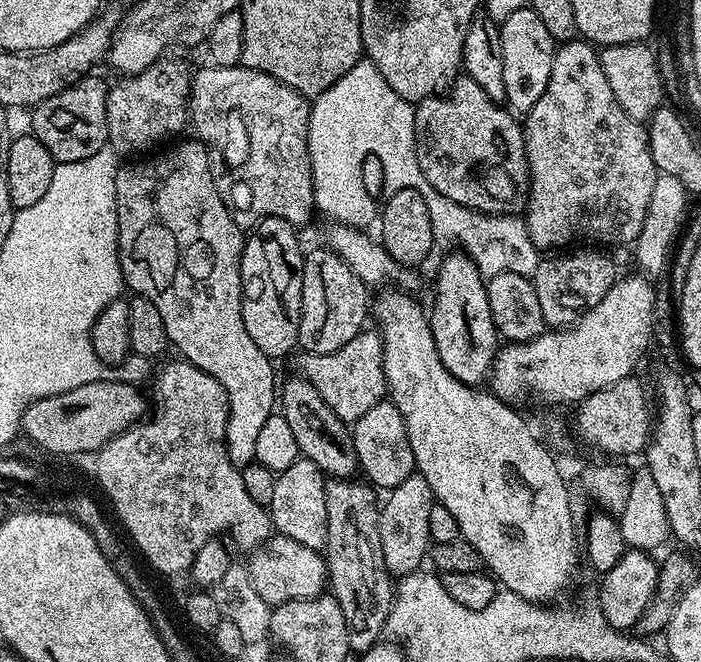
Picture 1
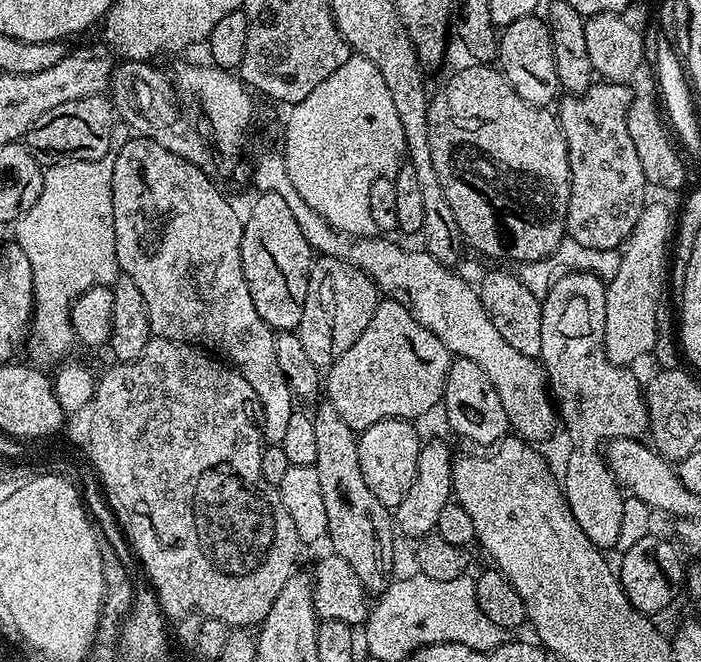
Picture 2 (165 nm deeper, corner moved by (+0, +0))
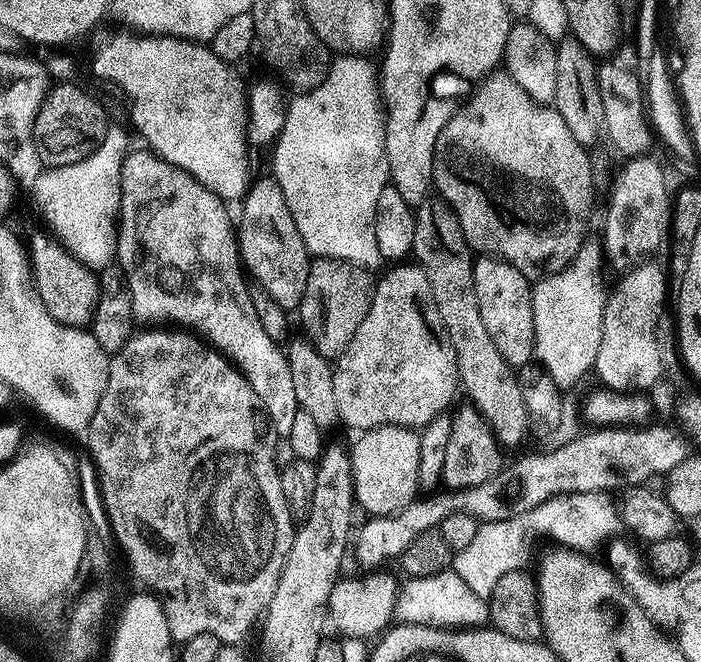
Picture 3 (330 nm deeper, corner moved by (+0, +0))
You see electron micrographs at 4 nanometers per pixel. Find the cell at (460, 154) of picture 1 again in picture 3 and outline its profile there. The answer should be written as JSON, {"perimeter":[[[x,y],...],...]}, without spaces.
{"perimeter":[[[497,70],[491,73],[477,88],[480,89],[465,104],[461,103],[457,107],[450,122],[446,122],[442,134],[438,134],[432,163],[432,183],[435,191],[439,199],[445,200],[452,207],[452,213],[462,226],[466,242],[477,253],[504,260],[529,278],[540,278],[545,274],[560,272],[575,258],[589,235],[588,223],[592,220],[592,203],[596,200],[596,184],[592,181],[592,160],[588,157],[589,149],[580,144],[578,138],[574,138],[574,134],[570,134],[566,122],[562,122],[562,114],[558,114],[555,107],[539,104],[534,98],[530,98],[530,94],[526,94],[526,90],[522,90],[522,86],[518,86],[518,82],[514,82],[514,78],[510,78],[507,71]]]}

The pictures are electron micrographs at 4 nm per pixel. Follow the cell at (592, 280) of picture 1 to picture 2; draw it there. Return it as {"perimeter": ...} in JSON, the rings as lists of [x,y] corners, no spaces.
{"perimeter":[[[567,271],[563,276],[557,277],[556,281],[550,286],[549,292],[543,296],[540,305],[542,310],[542,350],[538,357],[545,377],[550,385],[551,395],[554,397],[554,407],[558,413],[559,423],[562,428],[568,431],[568,436],[573,445],[576,446],[600,446],[614,438],[630,438],[639,440],[649,435],[648,431],[648,402],[645,389],[642,387],[642,380],[632,373],[633,369],[628,366],[621,366],[610,362],[610,358],[604,349],[604,335],[606,334],[606,284],[599,276],[590,272],[570,272]]]}

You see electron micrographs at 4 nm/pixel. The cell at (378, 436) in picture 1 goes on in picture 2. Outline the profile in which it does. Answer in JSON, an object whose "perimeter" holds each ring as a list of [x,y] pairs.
{"perimeter":[[[383,420],[374,422],[358,436],[358,466],[362,466],[362,478],[374,493],[374,498],[390,510],[395,510],[406,498],[410,486],[414,486],[414,474],[418,474],[418,454],[422,436],[416,433],[417,425],[410,420]]]}

